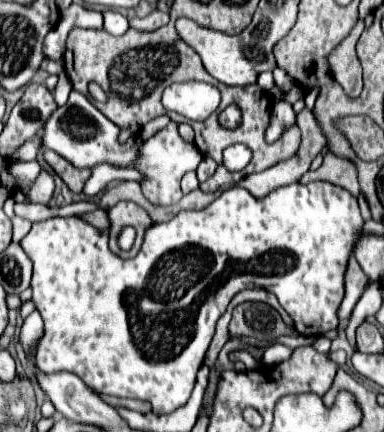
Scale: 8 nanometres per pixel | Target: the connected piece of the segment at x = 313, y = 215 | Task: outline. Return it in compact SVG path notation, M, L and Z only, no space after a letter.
M311 182L307 186L303 186L303 184L283 186L283 188L277 188L271 194L267 194L263 200L255 200L243 188L233 186L233 190L225 190L219 198L215 198L209 206L205 206L201 210L183 210L169 222L149 226L145 230L145 238L143 238L143 246L141 246L139 254L129 260L115 256L107 246L107 238L95 236L95 228L79 218L53 216L43 222L33 222L31 232L19 244L27 252L27 256L33 260L33 286L31 286L33 296L31 296L31 300L33 300L35 308L41 312L41 318L45 322L45 336L43 336L39 350L37 350L37 366L45 374L47 372L73 372L89 388L93 388L101 394L147 400L147 402L151 402L155 414L171 414L189 400L191 390L195 386L197 372L203 366L205 354L209 350L209 344L211 344L211 338L215 332L215 324L221 318L221 314L227 310L227 304L231 302L231 298L237 292L241 292L245 288L253 288L253 286L273 292L277 296L279 304L285 308L285 312L293 318L295 330L301 336L317 336L321 332L335 330L339 324L337 322L337 308L345 296L345 270L347 270L347 262L349 262L355 238L361 232L361 226L363 226L363 218L359 212L357 198L353 198L343 188L335 188L333 184L323 184L323 182Z

